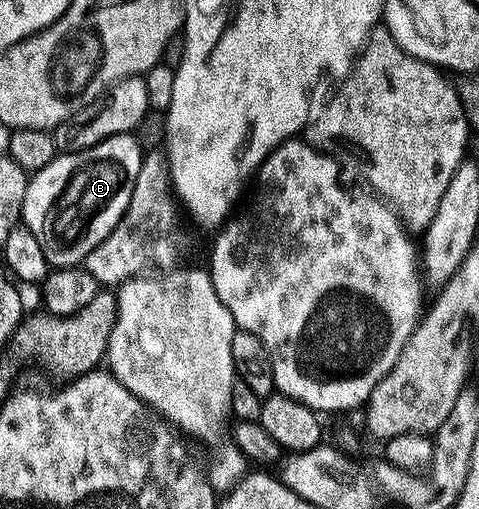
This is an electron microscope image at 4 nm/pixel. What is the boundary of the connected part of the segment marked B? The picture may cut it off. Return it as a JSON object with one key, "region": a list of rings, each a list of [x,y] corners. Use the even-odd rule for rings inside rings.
{"region":[[[134,134],[114,135],[84,151],[56,154],[49,165],[28,178],[21,223],[30,229],[37,241],[41,241],[41,249],[52,268],[74,268],[82,264],[84,257],[113,233],[129,205],[129,197],[133,197],[133,185],[137,185],[144,154],[144,148]]]}

